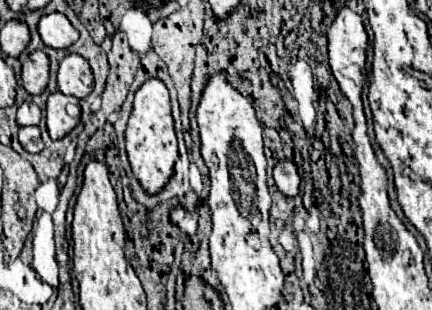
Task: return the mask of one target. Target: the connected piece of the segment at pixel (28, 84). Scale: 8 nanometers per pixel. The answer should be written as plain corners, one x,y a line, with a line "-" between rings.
37,50
23,62
21,80
23,80
23,88
29,94
41,94
47,88
47,82
49,82
49,58
47,58
45,52

